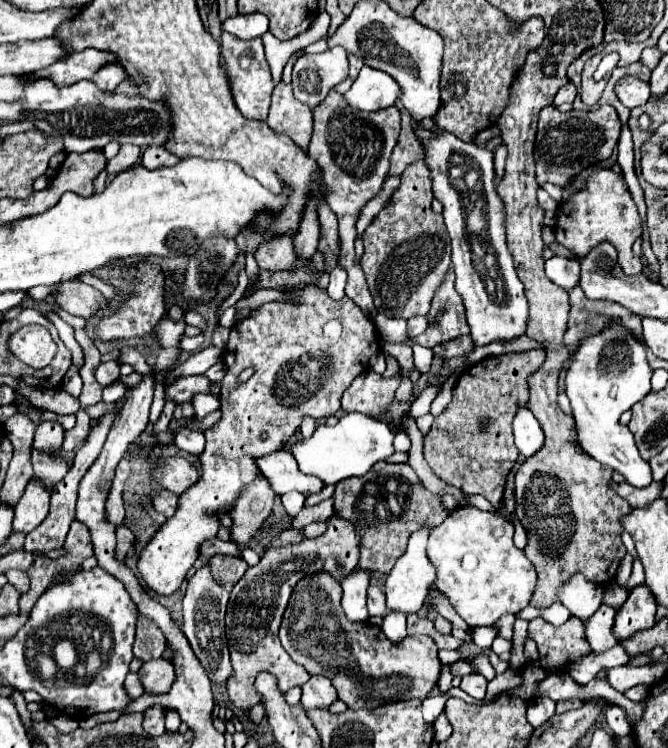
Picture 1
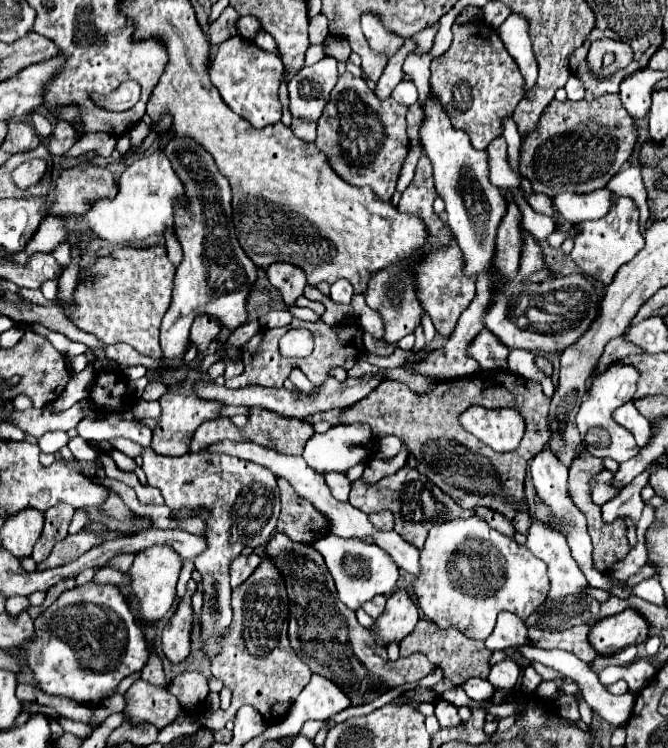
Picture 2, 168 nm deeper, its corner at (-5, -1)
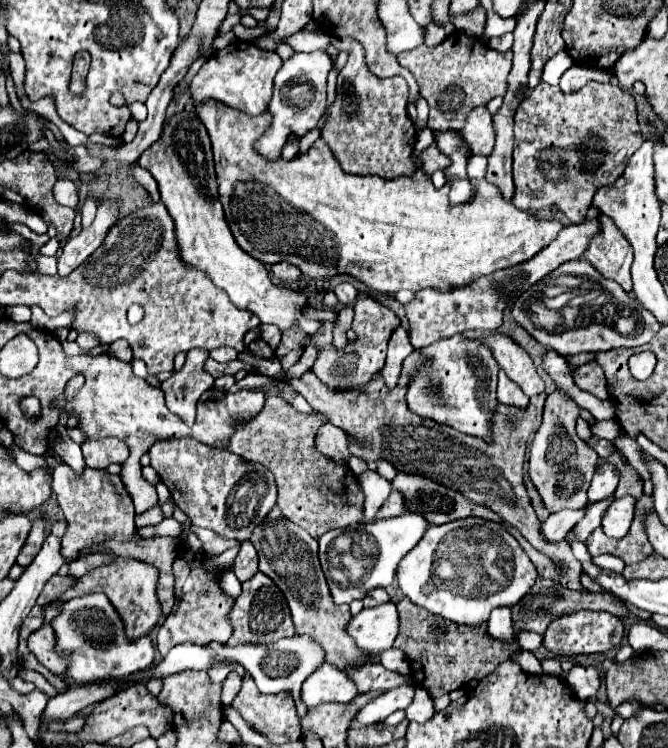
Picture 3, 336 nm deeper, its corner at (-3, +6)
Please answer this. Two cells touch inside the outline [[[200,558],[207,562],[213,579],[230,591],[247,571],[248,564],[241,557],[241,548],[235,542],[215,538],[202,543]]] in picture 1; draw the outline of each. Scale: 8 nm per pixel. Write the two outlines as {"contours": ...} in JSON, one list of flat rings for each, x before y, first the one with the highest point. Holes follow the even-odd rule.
{"contours":[[[217,537,213,540,202,543,200,554,200,558,205,562,209,561,209,559,215,554,229,555,242,559,240,546,237,546,237,544,232,541,219,540]],[[223,554,213,555,207,565,215,582,227,591,232,590,248,568,243,559]]]}

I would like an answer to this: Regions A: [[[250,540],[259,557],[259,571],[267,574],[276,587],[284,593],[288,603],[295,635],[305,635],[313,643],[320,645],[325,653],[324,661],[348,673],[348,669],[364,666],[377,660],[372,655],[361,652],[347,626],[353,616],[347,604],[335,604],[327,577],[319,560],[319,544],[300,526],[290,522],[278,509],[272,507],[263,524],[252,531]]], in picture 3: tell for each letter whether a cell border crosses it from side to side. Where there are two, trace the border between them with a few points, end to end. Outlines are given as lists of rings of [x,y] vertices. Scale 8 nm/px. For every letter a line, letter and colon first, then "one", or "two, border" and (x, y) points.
A: one

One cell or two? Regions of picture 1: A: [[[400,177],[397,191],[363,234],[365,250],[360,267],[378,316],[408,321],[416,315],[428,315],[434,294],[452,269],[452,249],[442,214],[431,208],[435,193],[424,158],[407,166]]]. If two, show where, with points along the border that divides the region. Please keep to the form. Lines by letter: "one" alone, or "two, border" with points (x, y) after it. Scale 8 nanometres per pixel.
A: one

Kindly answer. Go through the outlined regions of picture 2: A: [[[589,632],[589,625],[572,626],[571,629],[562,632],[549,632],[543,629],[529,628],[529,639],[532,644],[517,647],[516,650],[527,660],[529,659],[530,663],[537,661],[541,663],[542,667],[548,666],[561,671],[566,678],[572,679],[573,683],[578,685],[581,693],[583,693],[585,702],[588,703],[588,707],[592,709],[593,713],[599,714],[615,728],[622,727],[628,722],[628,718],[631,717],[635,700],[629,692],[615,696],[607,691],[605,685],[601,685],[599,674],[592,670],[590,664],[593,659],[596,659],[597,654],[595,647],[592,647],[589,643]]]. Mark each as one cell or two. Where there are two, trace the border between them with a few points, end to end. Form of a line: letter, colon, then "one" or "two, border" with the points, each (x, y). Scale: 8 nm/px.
A: two, border (531, 645), (534, 644), (542, 649), (566, 650), (589, 663)

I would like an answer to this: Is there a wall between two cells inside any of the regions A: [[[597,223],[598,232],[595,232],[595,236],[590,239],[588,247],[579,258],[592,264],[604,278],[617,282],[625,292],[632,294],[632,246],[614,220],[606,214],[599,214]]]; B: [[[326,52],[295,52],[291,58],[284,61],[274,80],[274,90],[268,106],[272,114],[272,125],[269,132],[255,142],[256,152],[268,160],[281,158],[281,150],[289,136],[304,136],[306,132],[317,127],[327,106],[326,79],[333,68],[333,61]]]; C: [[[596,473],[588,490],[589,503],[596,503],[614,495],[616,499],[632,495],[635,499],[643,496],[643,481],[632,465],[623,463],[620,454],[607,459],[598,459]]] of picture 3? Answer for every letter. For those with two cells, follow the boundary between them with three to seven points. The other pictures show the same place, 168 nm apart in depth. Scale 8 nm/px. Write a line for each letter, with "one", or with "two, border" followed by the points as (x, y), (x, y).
A: one
B: one
C: two, border (599, 464), (610, 462), (619, 471), (618, 483), (613, 494)

